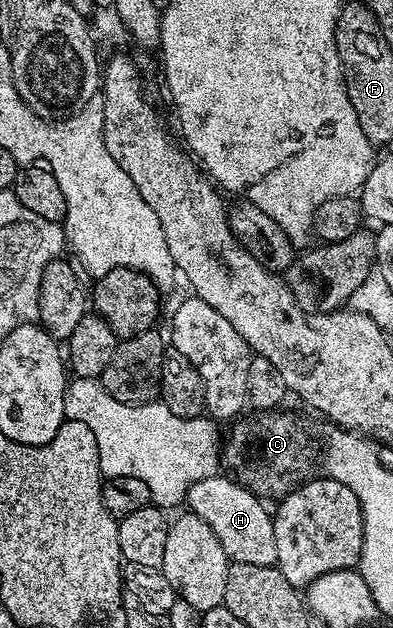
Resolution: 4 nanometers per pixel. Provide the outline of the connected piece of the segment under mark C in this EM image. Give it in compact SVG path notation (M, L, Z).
M279 408L276 410L268 410L265 412L254 412L251 413L249 416L251 418L246 418L247 416L242 416L237 419L233 423L234 426L230 430L230 439L225 439L224 442L224 462L226 465L226 462L228 465L230 465L229 473L233 475L233 477L236 479L238 483L242 486L247 486L248 489L254 493L257 494L259 498L263 500L271 500L270 498L274 498L273 500L281 500L286 497L287 494L291 494L293 490L297 488L297 486L302 485L303 482L310 481L311 478L315 477L316 474L316 450L314 454L314 442L312 439L309 438L308 435L306 435L306 430L304 427L301 426L300 423L297 422L296 419L293 418L290 414L285 414L285 409Z

